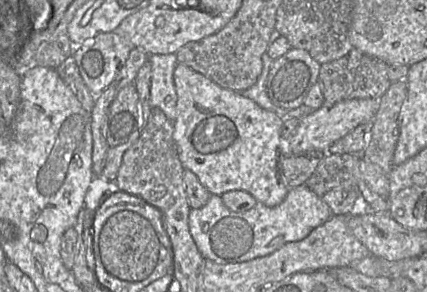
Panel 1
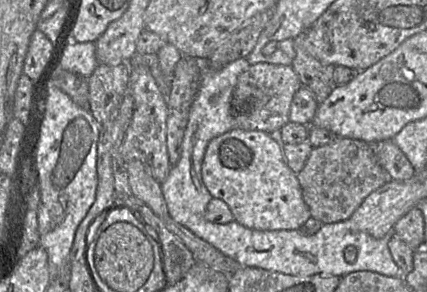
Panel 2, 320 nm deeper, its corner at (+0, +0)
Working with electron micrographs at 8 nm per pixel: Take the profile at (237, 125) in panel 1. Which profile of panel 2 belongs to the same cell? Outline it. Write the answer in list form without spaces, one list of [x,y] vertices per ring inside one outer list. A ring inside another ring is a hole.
[[[234,128],[213,138],[207,145],[201,174],[212,198],[225,202],[234,220],[246,228],[299,230],[311,217],[297,175],[288,167],[282,146],[266,132]]]

